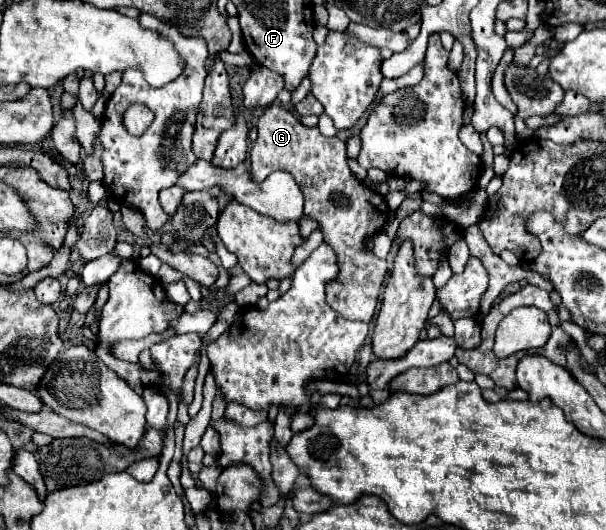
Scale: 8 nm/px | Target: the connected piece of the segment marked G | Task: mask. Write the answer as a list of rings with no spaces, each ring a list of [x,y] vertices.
[[[279,103],[269,105],[257,119],[259,135],[251,145],[251,179],[260,183],[273,171],[289,171],[305,195],[305,215],[319,221],[325,241],[335,249],[339,277],[327,283],[325,297],[339,315],[351,321],[371,321],[387,263],[373,253],[363,253],[363,241],[381,231],[387,221],[383,195],[365,187],[349,169],[345,145],[339,137],[323,137],[317,127],[305,127],[299,117]]]

